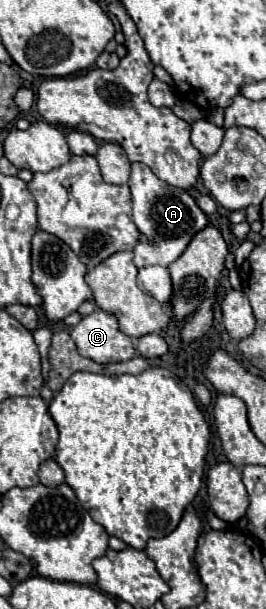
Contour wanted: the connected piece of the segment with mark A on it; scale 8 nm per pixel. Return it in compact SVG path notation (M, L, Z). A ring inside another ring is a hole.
M140 162L132 164L128 186L132 190L132 220L140 228L140 232L144 232L148 238L154 240L152 246L138 244L134 248L136 268L172 264L184 252L192 236L210 224L208 216L198 208L196 200L186 190L168 188L164 182L160 182L154 176L154 172L146 164L140 164Z

